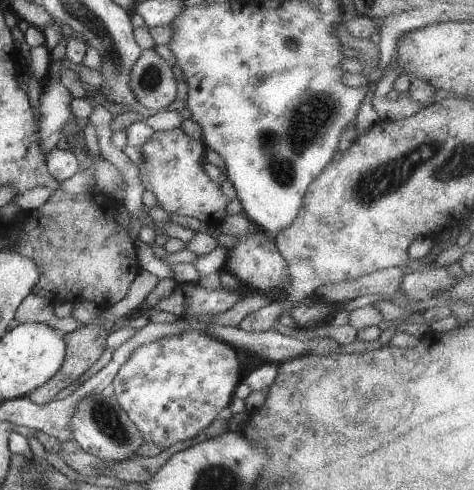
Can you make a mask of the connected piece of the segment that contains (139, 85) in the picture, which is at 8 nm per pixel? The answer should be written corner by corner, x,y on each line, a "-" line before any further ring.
154,48
143,50
130,75
130,88
144,109
167,109
177,97
172,68

